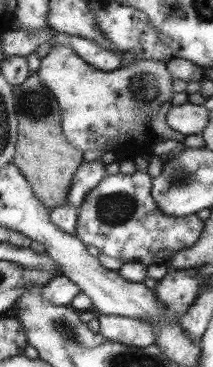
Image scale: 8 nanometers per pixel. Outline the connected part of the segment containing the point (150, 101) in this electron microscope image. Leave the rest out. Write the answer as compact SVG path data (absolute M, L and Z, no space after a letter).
M55 45L48 54L40 59L38 73L44 87L52 92L58 101L62 113L62 131L66 143L84 154L86 151L108 148L116 152L117 159L133 160L140 154L149 154L150 146L143 145L156 142L151 138L150 120L160 109L161 105L170 102L172 96L173 77L168 73L164 62L153 59L134 60L126 65L121 65L112 71L100 71L93 68L85 60L75 54L74 48L65 45Z

